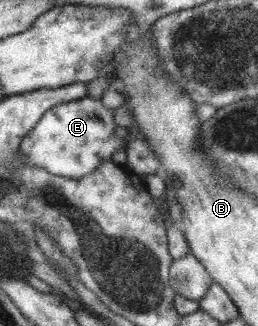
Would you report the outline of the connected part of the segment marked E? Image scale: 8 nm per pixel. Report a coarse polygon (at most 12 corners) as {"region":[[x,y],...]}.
{"region":[[87,95],[21,138],[23,164],[77,181],[125,150],[113,111]]}

